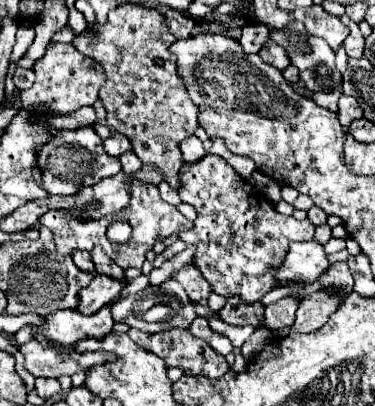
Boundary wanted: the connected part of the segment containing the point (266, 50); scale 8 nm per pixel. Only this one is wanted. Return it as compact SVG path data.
M268 41L268 43L260 49L260 53L258 53L258 55L262 57L262 61L264 61L264 63L274 65L274 67L276 67L276 69L280 69L280 71L284 71L284 69L290 65L290 59L288 59L286 51L284 51L280 45L272 43L272 41Z

